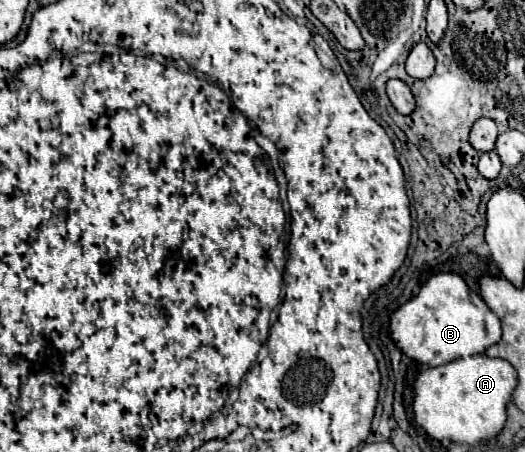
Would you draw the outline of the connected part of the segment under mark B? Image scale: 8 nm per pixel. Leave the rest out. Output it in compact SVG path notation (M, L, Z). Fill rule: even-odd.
M440 272L432 276L418 296L392 314L390 330L396 346L408 358L432 368L456 358L484 354L502 338L498 316L494 316L480 294L470 290L470 286L454 272Z

